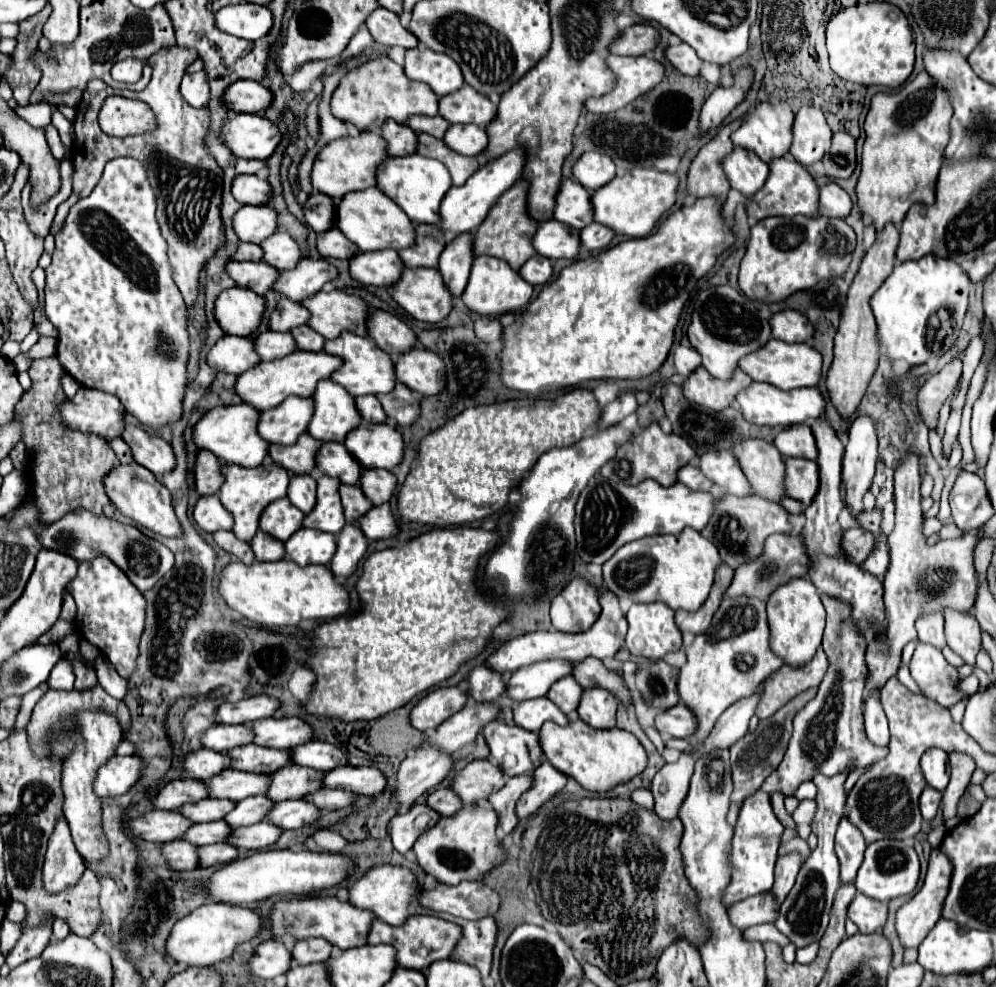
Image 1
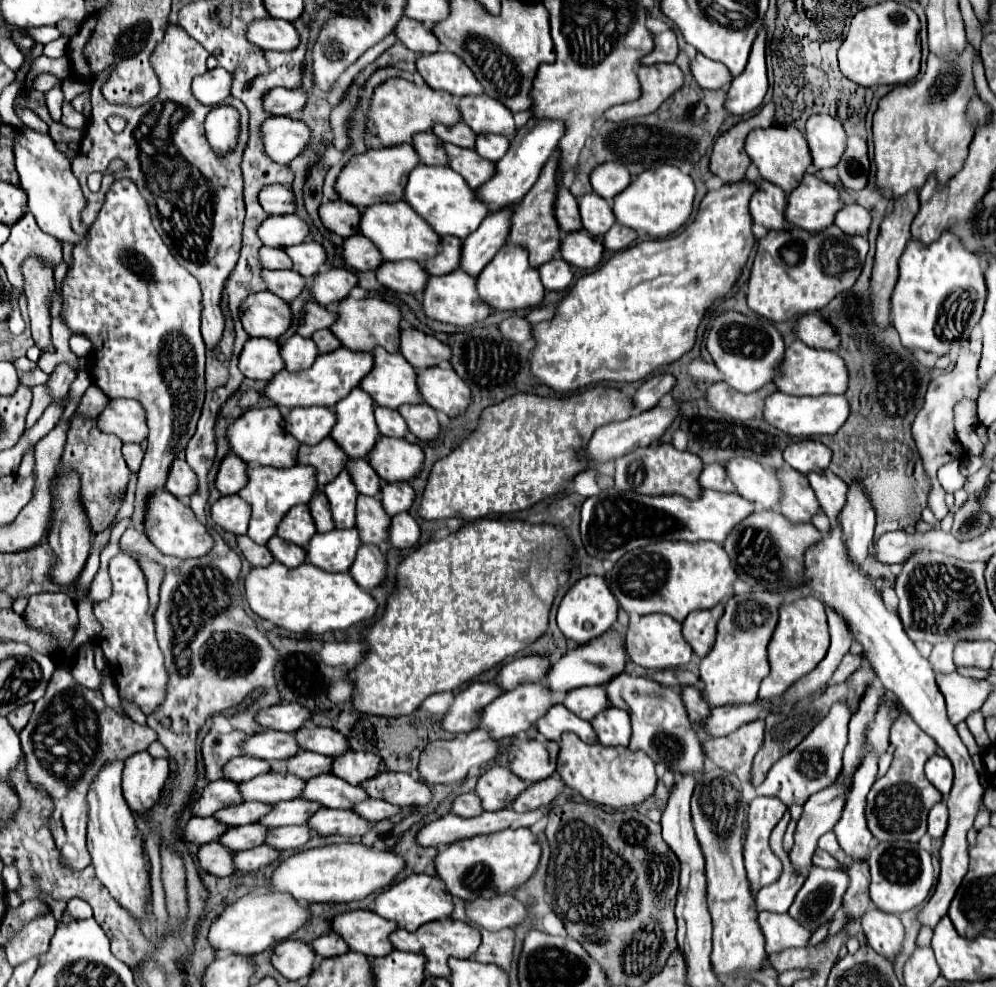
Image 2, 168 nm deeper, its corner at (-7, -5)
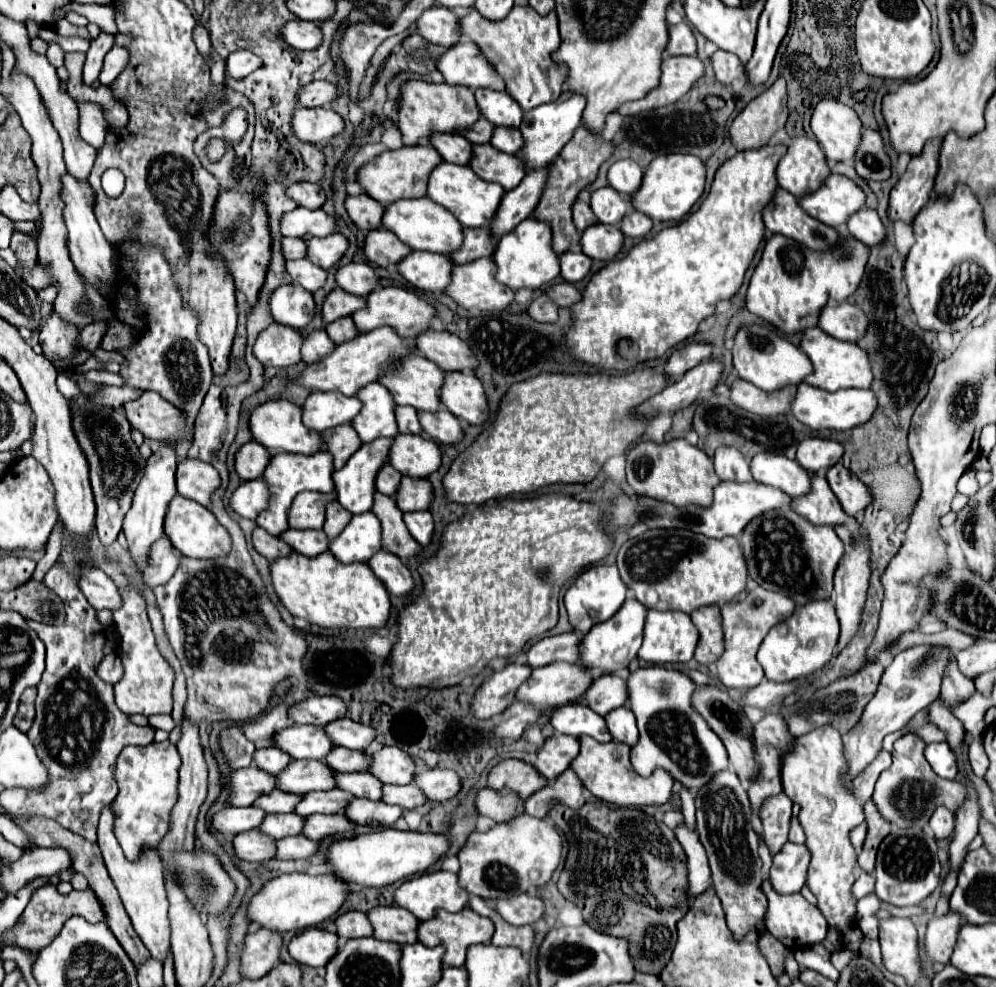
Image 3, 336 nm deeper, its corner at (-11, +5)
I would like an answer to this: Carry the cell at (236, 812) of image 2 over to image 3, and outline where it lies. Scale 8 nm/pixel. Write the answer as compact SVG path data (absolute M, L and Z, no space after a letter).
M275 789L273 793L261 795L255 801L255 807L263 809L265 813L293 813L295 805L301 801L303 795L295 795L295 793L285 793L281 789Z

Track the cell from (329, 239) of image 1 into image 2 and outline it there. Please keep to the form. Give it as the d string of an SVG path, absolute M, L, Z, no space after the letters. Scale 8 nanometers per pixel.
M363 235L347 237L341 247L341 257L347 267L357 271L373 271L383 261L377 247Z

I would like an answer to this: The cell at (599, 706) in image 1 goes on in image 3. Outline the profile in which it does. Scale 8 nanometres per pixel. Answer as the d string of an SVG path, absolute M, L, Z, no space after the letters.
M629 707L613 709L611 713L605 715L605 721L607 721L607 729L615 741L621 741L629 747L633 747L639 741L635 717L633 717L633 711Z

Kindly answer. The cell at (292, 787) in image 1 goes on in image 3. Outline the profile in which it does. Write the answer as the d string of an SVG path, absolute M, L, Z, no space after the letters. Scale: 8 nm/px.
M335 773L337 787L353 793L355 797L367 797L371 801L379 801L383 791L383 783L377 781L371 773Z

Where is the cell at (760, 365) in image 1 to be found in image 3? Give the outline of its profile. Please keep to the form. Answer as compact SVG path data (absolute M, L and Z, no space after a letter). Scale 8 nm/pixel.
M811 327L803 333L801 349L807 353L807 357L813 363L813 369L815 369L813 375L809 375L805 379L809 385L825 389L825 391L837 391L837 389L849 389L849 387L857 387L857 389L871 387L873 373L871 373L871 365L869 365L869 355L859 345L839 341L835 337L829 337L819 327Z

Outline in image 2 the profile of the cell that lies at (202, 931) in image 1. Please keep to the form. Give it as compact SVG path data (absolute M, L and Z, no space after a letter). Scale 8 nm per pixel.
M257 893L257 895L245 895L239 901L225 907L225 911L211 923L209 927L209 943L217 955L257 955L279 941L287 939L291 933L295 933L303 923L309 921L307 907L299 905L289 895L281 893Z

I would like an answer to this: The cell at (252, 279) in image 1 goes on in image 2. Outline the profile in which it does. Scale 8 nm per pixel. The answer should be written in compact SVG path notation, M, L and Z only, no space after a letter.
M261 271L263 281L267 285L267 291L279 295L283 301L291 303L303 289L305 289L305 279L297 271Z

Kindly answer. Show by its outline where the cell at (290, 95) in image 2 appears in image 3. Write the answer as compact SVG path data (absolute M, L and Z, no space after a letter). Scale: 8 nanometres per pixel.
M313 81L299 91L299 99L303 107L327 107L337 97L339 91L329 81Z

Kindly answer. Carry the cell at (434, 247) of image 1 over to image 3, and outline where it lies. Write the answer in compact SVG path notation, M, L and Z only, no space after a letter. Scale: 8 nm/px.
M487 227L465 229L465 241L459 251L451 253L451 259L455 265L465 265L481 257L491 257L495 253L495 245L495 237Z

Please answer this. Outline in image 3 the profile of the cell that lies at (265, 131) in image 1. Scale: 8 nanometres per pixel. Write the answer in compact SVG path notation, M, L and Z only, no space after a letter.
M331 107L297 109L293 115L293 129L301 141L327 143L345 129L345 121Z

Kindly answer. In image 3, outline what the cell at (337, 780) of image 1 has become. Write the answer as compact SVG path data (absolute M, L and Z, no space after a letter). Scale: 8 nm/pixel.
M427 769L419 771L413 779L419 789L431 799L431 801L447 801L453 799L461 789L461 779L451 769Z

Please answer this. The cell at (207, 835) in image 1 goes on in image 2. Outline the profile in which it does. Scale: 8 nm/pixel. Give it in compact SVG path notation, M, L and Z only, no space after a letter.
M241 825L241 827L229 827L217 841L225 847L231 847L231 851L243 851L253 849L265 841L267 827L263 825Z

